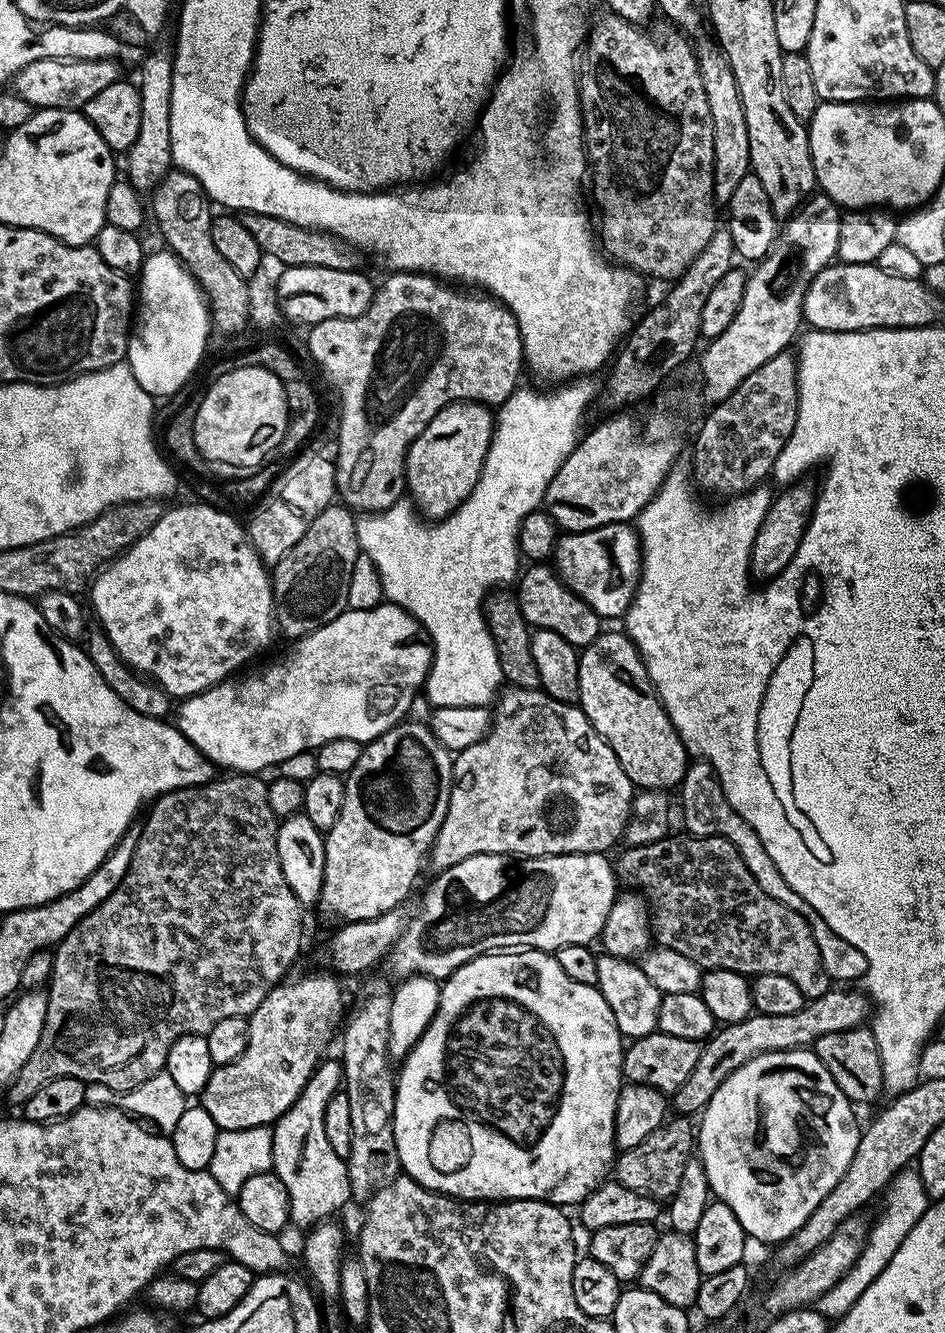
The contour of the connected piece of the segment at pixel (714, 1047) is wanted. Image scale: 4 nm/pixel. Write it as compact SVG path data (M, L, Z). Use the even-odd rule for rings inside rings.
M833 987L826 994L822 994L822 998L807 1001L794 1014L753 1014L742 1022L725 1024L719 1030L713 1031L703 1041L698 1063L690 1073L690 1078L686 1078L686 1082L682 1082L680 1089L671 1097L671 1107L680 1114L703 1113L710 1098L714 1098L714 1090L718 1090L718 1086L722 1086L722 1082L726 1082L726 1078L730 1078L730 1074L738 1070L738 1066L750 1062L750 1058L763 1052L807 1048L815 1045L816 1040L822 1038L822 1034L838 1034L838 1030L861 1027L870 1016L867 995L863 991L843 992L840 988L843 987Z

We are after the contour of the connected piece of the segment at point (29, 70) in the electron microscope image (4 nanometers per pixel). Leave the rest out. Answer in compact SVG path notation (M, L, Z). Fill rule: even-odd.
M42 58L30 62L14 77L14 91L26 102L30 102L33 109L42 108L70 108L82 110L90 98L94 98L106 86L121 79L122 72L116 65L115 59L110 60L63 60L62 58Z

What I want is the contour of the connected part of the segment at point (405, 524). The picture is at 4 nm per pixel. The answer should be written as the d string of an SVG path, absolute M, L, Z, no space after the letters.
M576 380L557 392L535 392L524 387L517 387L510 398L499 405L492 441L478 482L450 515L434 521L422 518L411 499L401 498L394 502L394 506L361 515L356 521L356 537L361 553L366 560L368 556L369 562L376 567L376 576L384 591L383 599L409 612L420 623L432 645L432 665L422 689L423 695L428 695L432 708L482 708L497 699L502 677L494 638L484 620L484 606L493 590L503 589L519 577L522 571L519 537L522 522L526 514L537 511L543 505L550 478L558 474L558 466L562 466L576 448L582 436L580 423L584 420L584 411L588 403L598 396L598 388L588 380Z

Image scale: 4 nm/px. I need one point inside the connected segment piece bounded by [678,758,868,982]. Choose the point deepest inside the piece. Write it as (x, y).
(707, 812)

